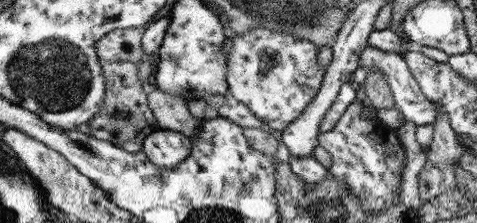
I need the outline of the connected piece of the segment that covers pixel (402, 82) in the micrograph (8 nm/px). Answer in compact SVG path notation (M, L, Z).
M367 45L364 48L364 51L360 54L359 66L366 68L367 70L372 68L380 68L383 71L383 74L389 83L389 87L392 89L395 108L404 117L402 121L412 122L417 126L433 125L437 115L442 112L446 112L444 107L438 107L438 105L426 99L425 95L420 91L412 70L409 68L409 65L406 63L406 60L403 58L402 54L382 51L377 47Z

